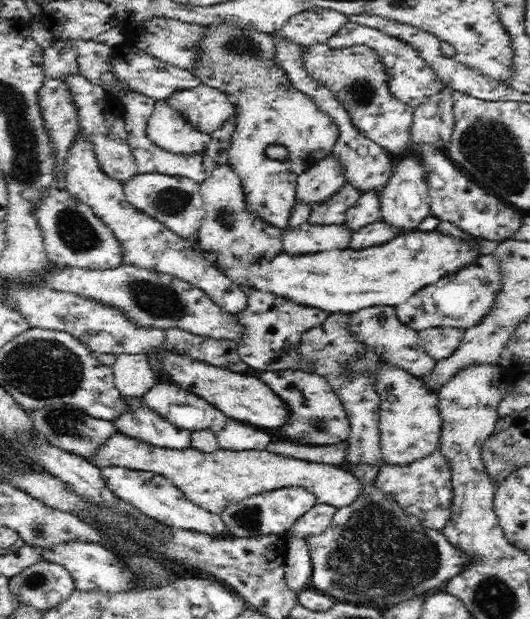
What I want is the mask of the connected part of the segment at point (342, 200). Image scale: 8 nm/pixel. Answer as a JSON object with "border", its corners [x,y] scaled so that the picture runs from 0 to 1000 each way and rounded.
{"border":[[[655,292],[638,313],[591,333],[581,359],[602,363],[645,363],[653,341],[672,333],[683,315],[675,304]]]}

